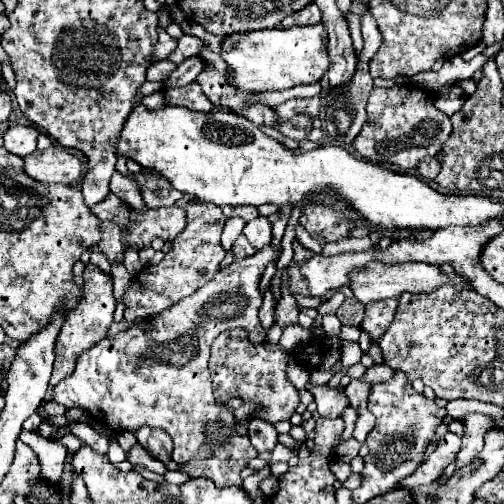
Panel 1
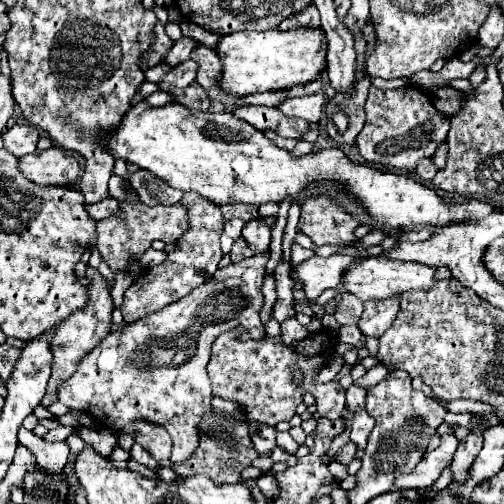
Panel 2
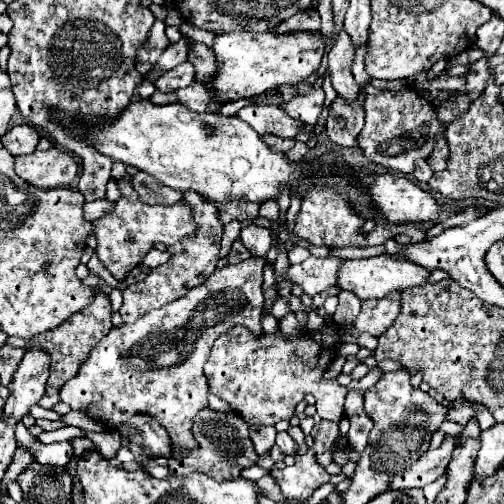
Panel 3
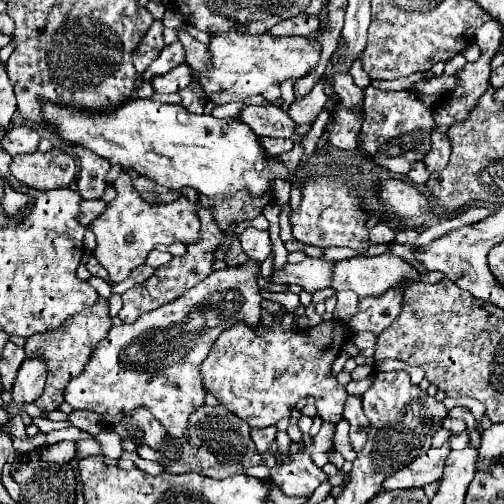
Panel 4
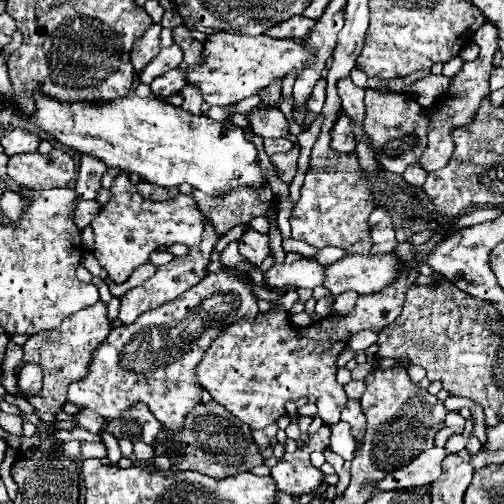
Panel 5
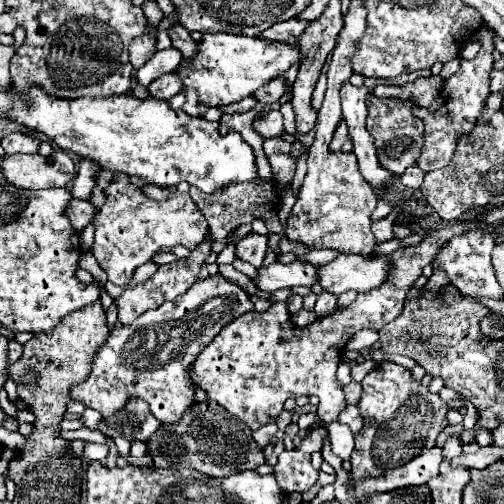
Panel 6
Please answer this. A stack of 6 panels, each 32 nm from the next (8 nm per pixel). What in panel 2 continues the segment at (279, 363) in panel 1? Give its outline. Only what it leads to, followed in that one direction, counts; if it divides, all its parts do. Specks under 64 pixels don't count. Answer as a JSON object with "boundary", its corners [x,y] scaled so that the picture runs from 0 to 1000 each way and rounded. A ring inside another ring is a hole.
{"boundary":[[[464,651],[440,659],[421,683],[421,706],[413,718],[413,742],[421,754],[421,778],[444,794],[468,794],[488,810],[488,837],[524,837],[552,841],[560,833],[575,833],[587,817],[587,806],[599,794],[603,778],[615,778],[627,790],[631,821],[639,829],[679,829],[679,813],[687,810],[683,770],[675,762],[631,762],[623,758],[623,742],[643,726],[643,718],[659,706],[663,683],[647,655],[615,663],[607,675],[587,679],[579,687],[563,687],[556,671],[524,671],[516,679],[500,675],[484,651]],[[579,734],[595,734],[603,742],[603,762],[591,766],[579,754]]]}

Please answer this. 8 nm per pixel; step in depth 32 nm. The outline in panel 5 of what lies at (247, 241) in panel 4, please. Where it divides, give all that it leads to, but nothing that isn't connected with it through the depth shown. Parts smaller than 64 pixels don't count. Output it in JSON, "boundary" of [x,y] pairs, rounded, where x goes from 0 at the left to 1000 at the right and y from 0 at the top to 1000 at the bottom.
{"boundary":[[[504,452],[484,456],[480,472],[476,472],[476,504],[496,520],[516,528],[524,520],[524,512],[536,504],[536,488],[532,488],[532,464],[520,464]]]}

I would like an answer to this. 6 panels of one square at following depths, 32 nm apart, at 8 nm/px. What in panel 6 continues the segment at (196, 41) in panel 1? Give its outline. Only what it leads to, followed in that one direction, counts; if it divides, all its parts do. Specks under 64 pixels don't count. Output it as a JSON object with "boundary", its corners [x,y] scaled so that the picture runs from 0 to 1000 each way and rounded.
{"boundary":[[[329,95],[310,103],[310,111],[302,119],[294,119],[294,127],[286,127],[286,135],[270,139],[270,159],[274,167],[294,171],[302,159],[310,159],[313,151],[349,139],[361,127],[361,107],[353,95]]]}

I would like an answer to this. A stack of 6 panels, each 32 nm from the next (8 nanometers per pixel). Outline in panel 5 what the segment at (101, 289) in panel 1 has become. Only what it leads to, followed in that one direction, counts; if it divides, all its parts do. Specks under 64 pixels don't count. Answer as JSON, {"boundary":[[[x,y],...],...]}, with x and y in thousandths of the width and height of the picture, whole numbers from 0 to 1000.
{"boundary":[[[194,595],[187,607],[167,611],[167,615],[151,619],[151,623],[135,627],[115,651],[95,655],[95,659],[79,659],[79,663],[60,667],[52,675],[52,683],[48,683],[48,714],[40,718],[32,738],[52,718],[79,718],[83,722],[83,730],[87,730],[87,770],[56,798],[67,802],[67,810],[75,813],[75,825],[87,837],[103,837],[107,821],[123,813],[123,802],[131,798],[135,762],[171,742],[171,730],[175,730],[175,722],[183,714],[183,698],[214,667],[218,651],[222,651],[222,643],[214,635],[210,603],[202,595]]]}

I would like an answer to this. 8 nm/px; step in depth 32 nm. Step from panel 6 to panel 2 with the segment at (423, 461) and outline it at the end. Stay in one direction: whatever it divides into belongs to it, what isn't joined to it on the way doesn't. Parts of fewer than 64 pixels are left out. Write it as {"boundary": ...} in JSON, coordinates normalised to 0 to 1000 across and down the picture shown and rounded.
{"boundary":[[[901,861],[877,865],[873,869],[873,885],[865,893],[857,893],[857,897],[845,897],[837,917],[821,929],[821,937],[790,944],[782,964],[790,972],[857,964],[869,952],[869,944],[877,940],[877,933],[897,917],[897,905],[901,905],[909,885],[913,885],[913,873]]]}

